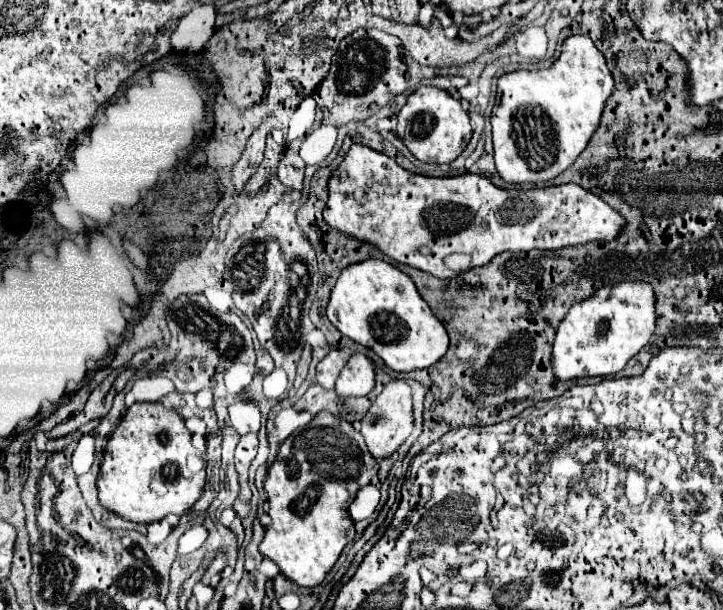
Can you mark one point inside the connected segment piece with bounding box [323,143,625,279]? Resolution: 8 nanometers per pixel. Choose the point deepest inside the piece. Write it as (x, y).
(416, 220)

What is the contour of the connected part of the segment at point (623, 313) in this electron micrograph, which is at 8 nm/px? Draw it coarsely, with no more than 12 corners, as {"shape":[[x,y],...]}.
{"shape":[[645,281],[575,303],[553,345],[559,379],[615,375],[655,331]]}

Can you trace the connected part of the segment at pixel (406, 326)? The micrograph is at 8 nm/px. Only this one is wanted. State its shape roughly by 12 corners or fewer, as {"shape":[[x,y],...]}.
{"shape":[[383,259],[341,271],[327,319],[393,371],[431,367],[445,327]]}

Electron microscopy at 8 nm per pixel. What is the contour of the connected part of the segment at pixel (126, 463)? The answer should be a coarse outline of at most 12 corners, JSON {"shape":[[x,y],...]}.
{"shape":[[133,403],[97,479],[111,513],[185,515],[205,473],[187,469],[185,421]]}

